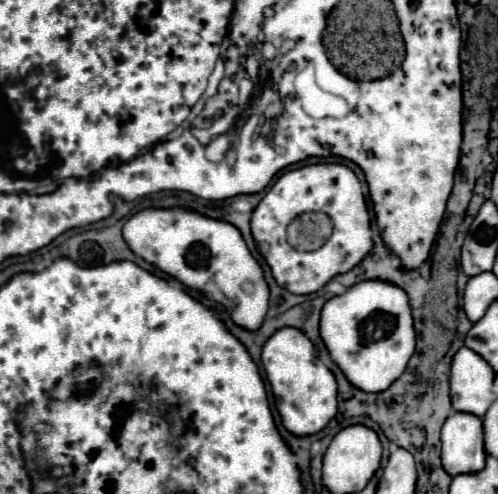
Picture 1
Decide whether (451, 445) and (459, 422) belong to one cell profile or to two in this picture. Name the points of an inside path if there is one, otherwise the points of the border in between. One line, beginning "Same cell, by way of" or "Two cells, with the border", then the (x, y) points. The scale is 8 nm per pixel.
Same cell, by way of (457, 435)

